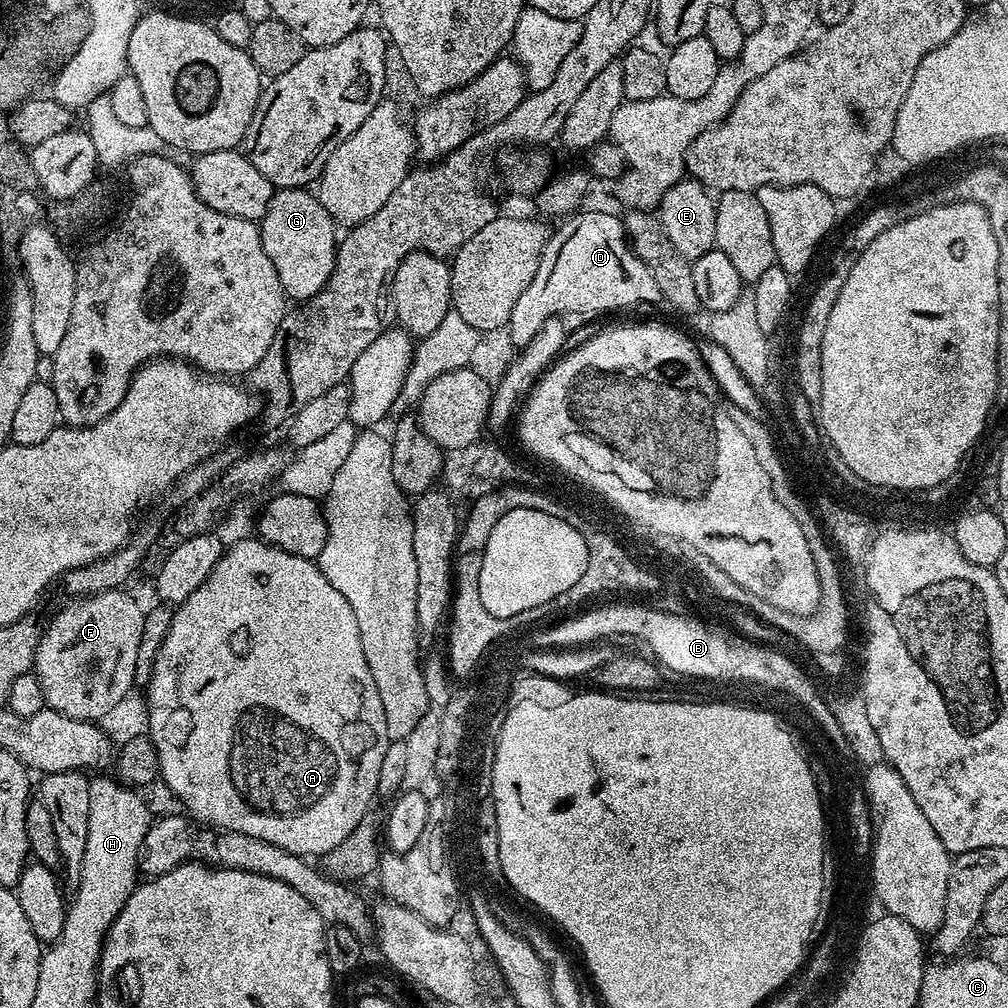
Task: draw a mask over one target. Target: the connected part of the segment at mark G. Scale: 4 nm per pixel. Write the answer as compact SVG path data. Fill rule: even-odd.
M307 187L273 191L270 206L266 206L266 214L258 221L262 250L266 250L274 270L278 270L285 297L296 300L292 302L303 302L322 291L336 261L338 225L322 206L319 195L311 196L308 191Z

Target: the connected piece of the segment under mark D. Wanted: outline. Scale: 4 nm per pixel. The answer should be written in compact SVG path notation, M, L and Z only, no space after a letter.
M577 211L563 221L560 229L553 231L544 246L538 272L526 290L519 295L514 314L510 314L508 328L516 346L528 344L543 323L551 316L563 317L566 312L612 312L615 308L632 308L635 304L660 304L662 297L658 282L646 266L634 255L626 239L621 217L608 212Z

